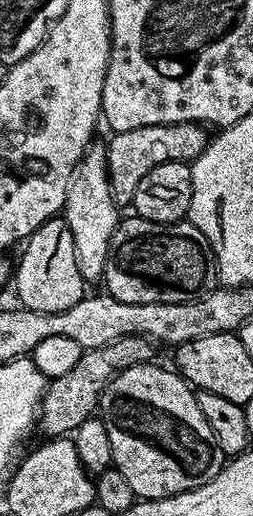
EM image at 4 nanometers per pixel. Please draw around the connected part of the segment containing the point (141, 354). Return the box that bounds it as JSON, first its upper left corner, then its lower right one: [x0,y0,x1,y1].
[38,335,157,437]

